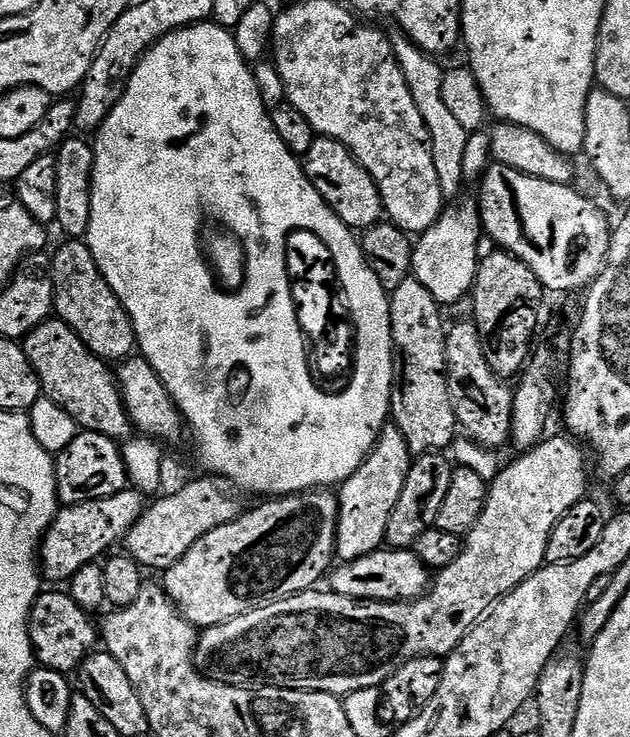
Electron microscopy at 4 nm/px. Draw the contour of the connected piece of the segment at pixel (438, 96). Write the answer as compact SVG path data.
M392 26L389 29L386 35L394 50L394 58L402 70L402 78L406 78L406 86L410 86L410 94L414 94L414 106L418 106L418 114L422 114L422 122L426 122L426 130L430 134L434 170L438 173L442 196L445 203L455 203L461 197L462 184L466 180L463 174L462 158L465 157L469 132L466 126L462 126L454 119L454 114L450 114L446 101L442 98L442 78L445 69L440 68L439 62L436 61L439 59L435 55L422 51L401 28Z

